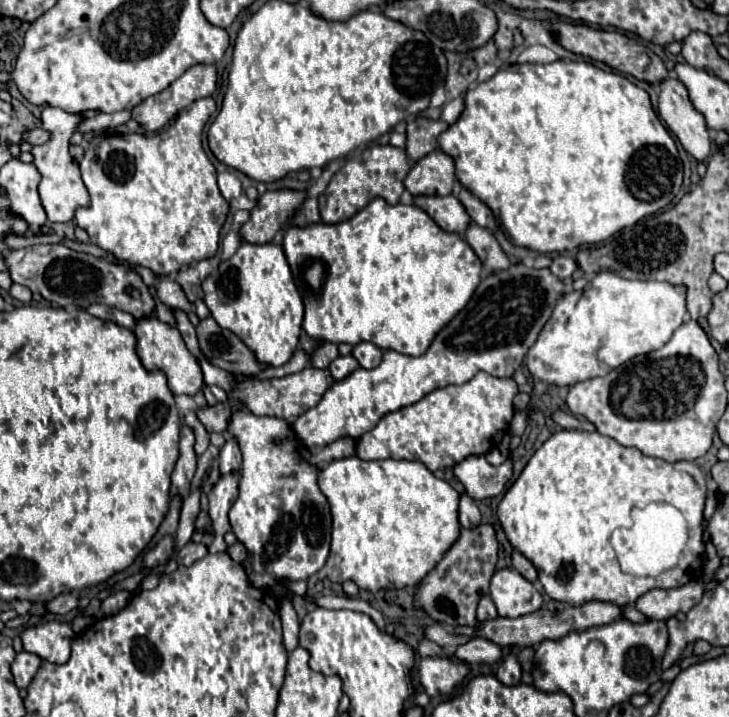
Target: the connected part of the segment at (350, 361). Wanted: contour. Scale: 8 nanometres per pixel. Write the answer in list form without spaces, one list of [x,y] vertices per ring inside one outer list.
[[[340,355],[338,359],[334,359],[334,361],[330,363],[330,373],[332,373],[332,377],[334,377],[336,381],[344,379],[346,375],[350,375],[350,373],[356,371],[356,369],[358,369],[358,361],[356,361],[352,355]]]

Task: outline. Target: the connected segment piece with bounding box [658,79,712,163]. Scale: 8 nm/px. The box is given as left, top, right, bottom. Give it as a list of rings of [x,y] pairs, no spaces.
[[[666,79],[660,83],[658,113],[666,121],[668,129],[680,139],[682,147],[696,159],[706,161],[710,157],[710,129],[704,115],[690,103],[686,87],[678,79]]]

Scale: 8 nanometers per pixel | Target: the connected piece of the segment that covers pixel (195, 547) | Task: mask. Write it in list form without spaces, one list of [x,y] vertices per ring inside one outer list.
[[[186,543],[180,551],[178,551],[178,565],[192,565],[196,559],[204,557],[208,553],[208,549],[204,545],[198,543]]]

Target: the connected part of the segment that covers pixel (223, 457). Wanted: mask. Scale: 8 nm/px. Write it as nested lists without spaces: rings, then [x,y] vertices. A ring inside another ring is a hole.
[[[230,435],[224,447],[220,447],[220,473],[238,471],[240,465],[242,465],[242,453],[240,453],[238,441]]]

